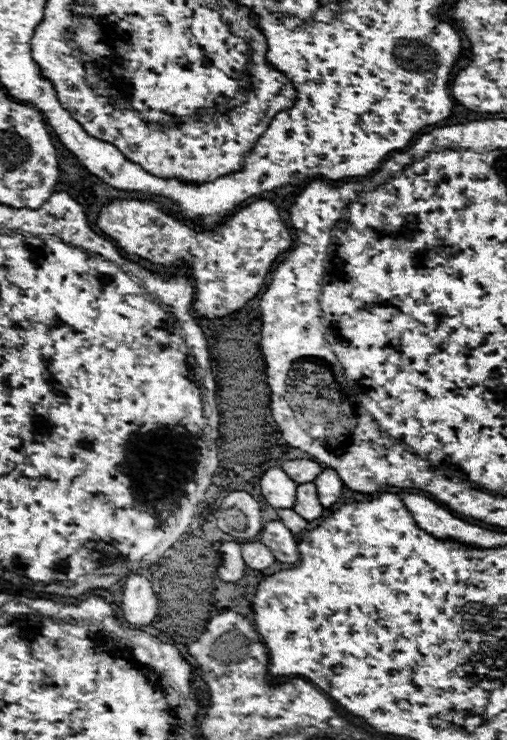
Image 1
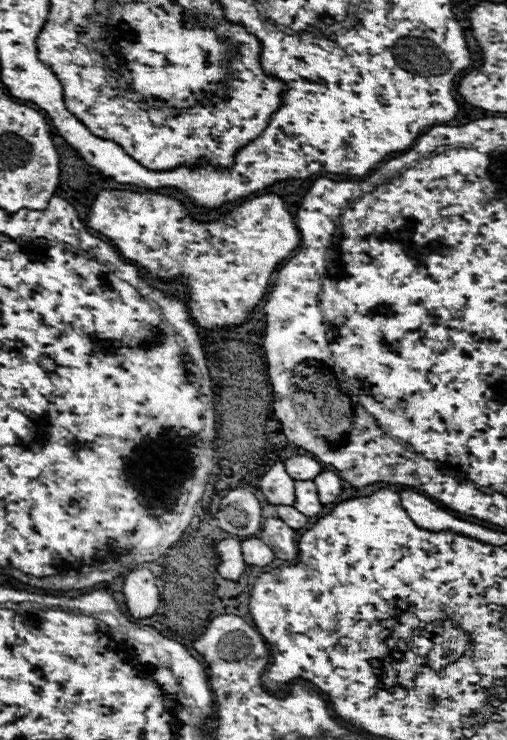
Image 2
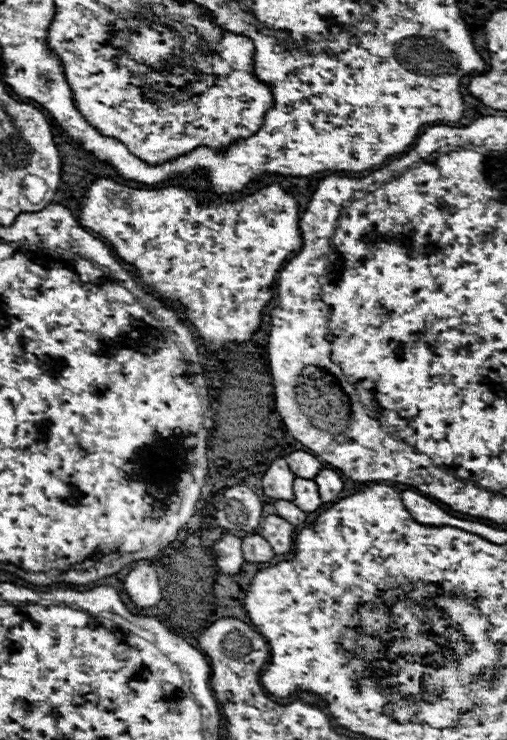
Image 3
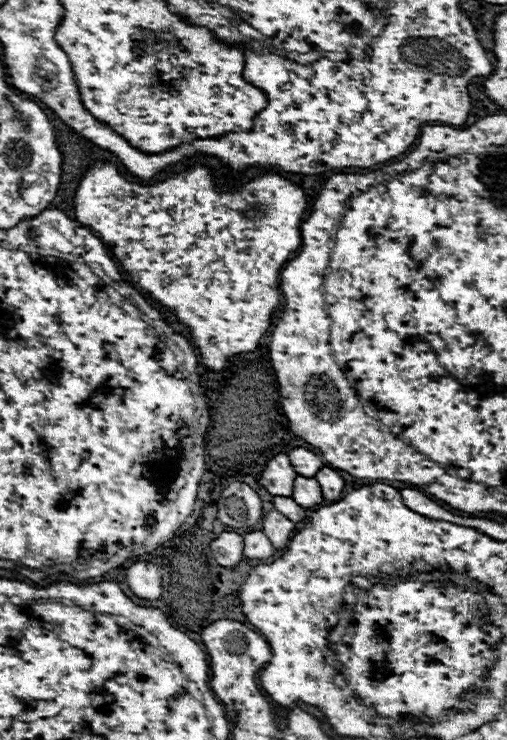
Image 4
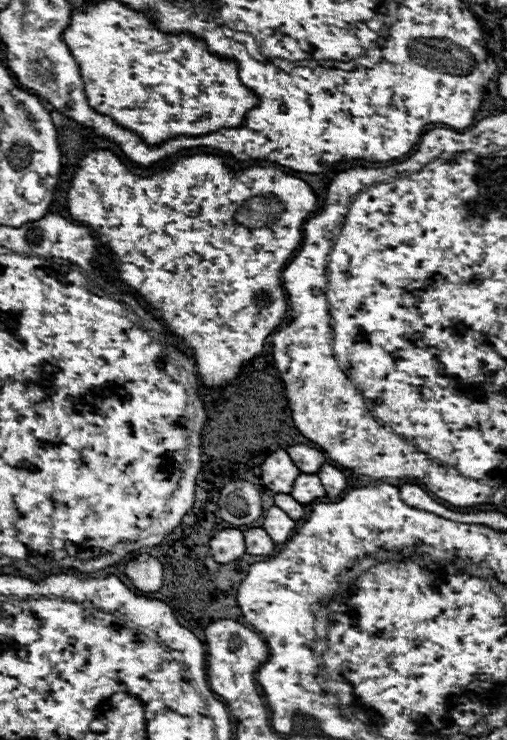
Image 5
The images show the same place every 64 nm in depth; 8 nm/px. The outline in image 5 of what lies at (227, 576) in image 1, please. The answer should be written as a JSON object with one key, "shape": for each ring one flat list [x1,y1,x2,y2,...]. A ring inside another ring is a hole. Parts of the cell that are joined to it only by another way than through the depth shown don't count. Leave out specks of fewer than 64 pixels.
{"shape":[[222,528,210,540,210,548,216,562,222,562,222,564,234,562,246,554,244,534,238,528]]}

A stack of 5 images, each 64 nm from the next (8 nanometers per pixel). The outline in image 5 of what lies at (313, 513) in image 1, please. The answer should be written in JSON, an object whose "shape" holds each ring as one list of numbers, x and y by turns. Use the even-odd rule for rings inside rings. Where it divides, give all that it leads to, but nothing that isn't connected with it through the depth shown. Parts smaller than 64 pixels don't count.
{"shape":[[300,474,294,480,292,496,298,498,298,502,302,504,312,504,312,502,318,502,322,496,326,496,326,492,318,474]]}

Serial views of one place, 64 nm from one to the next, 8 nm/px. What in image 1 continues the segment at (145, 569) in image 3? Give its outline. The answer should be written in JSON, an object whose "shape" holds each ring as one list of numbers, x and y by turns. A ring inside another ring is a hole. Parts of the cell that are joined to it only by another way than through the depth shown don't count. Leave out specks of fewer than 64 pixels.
{"shape":[[132,574,126,578,122,594,122,612,130,626,138,628,150,624,156,618,158,598,152,590,152,582,144,574]]}

